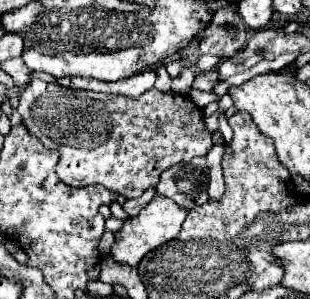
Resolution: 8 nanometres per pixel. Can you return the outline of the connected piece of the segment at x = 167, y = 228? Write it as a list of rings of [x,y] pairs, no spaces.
[[[155,195],[151,199],[151,203],[137,217],[125,221],[123,227],[119,229],[119,233],[115,235],[115,243],[111,247],[113,259],[119,263],[129,263],[131,267],[137,267],[137,261],[141,261],[141,257],[145,257],[145,253],[153,251],[155,247],[159,247],[179,235],[179,229],[181,229],[185,217],[187,217],[187,209],[179,207],[175,201]]]

